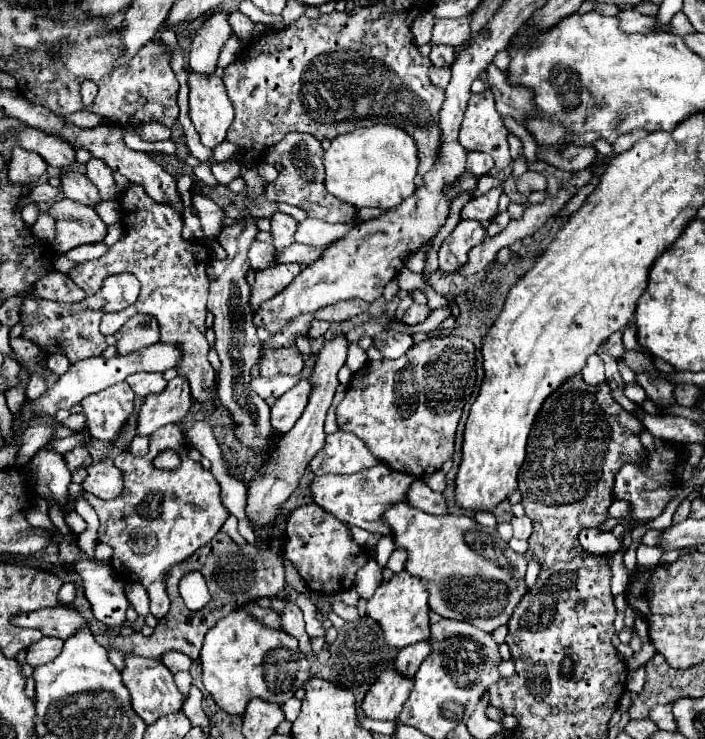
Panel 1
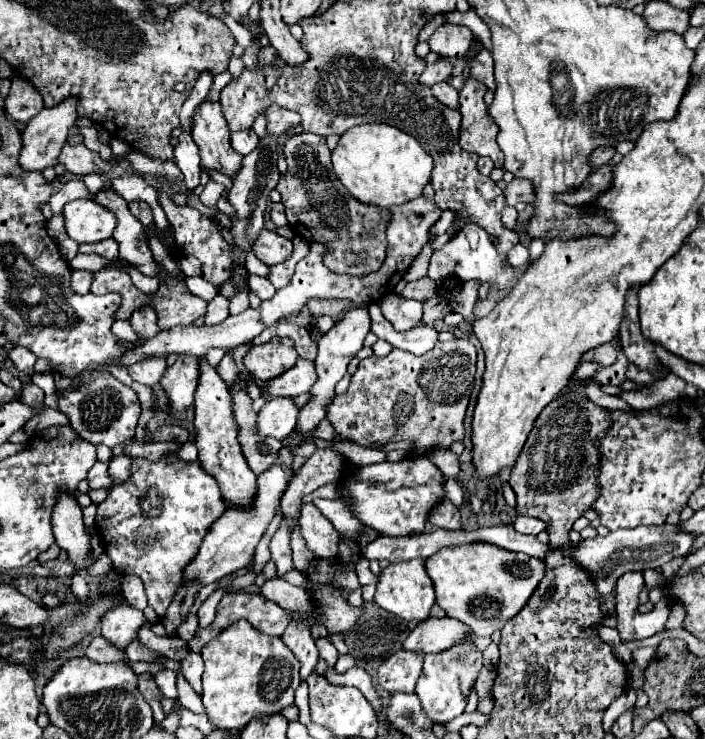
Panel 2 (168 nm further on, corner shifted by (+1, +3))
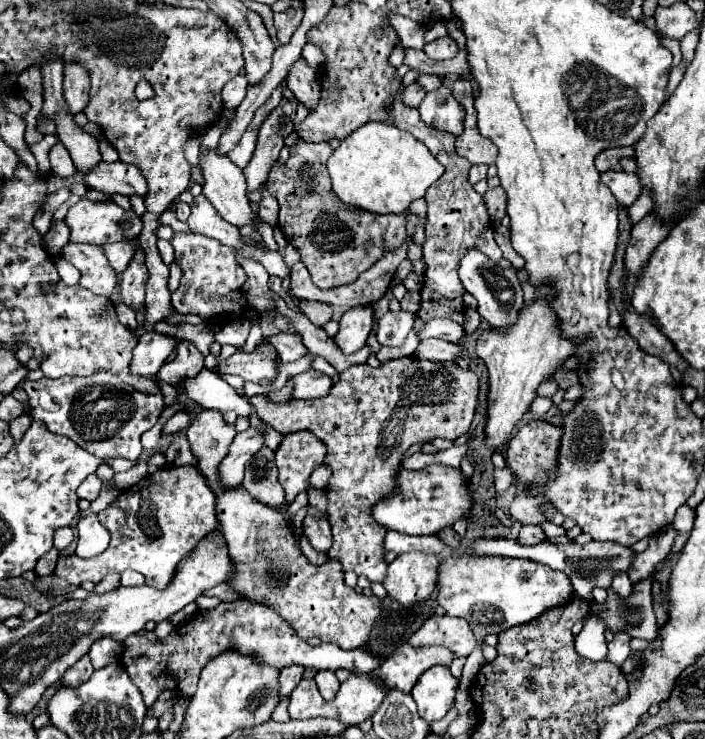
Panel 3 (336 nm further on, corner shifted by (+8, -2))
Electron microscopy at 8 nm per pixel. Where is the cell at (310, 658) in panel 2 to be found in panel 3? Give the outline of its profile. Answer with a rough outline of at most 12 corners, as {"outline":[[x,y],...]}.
{"outline":[[303,665],[283,667],[279,675],[281,697],[297,687]]}

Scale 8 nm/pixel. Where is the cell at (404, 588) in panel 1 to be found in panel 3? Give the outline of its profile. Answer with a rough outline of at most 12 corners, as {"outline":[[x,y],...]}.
{"outline":[[405,553],[389,563],[383,587],[407,609],[435,591],[439,559]]}

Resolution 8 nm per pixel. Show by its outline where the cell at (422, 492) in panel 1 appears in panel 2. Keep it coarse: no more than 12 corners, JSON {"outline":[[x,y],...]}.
{"outline":[[442,500],[428,518],[432,528],[460,530],[460,512]]}

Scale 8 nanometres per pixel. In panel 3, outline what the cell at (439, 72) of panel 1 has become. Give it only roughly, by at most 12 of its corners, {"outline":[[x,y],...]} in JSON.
{"outline":[[443,85],[419,105],[421,119],[453,135],[463,107]]}

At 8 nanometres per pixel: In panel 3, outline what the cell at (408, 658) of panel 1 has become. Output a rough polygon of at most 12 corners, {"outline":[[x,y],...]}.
{"outline":[[431,615],[409,639],[413,647],[441,645],[467,657],[475,637],[467,621]]}

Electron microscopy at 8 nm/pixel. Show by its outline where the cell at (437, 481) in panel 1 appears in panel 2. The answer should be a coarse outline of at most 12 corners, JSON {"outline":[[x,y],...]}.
{"outline":[[444,478],[448,500],[460,508],[464,504],[464,492],[456,480]]}

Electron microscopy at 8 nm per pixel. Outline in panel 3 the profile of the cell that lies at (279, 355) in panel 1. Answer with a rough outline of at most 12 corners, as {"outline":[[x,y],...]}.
{"outline":[[271,343],[219,363],[229,375],[269,387],[279,353]]}

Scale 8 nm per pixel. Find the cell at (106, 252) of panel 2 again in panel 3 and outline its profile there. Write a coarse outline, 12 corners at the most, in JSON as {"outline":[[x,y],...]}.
{"outline":[[125,241],[107,243],[103,249],[117,273],[129,265],[133,249]]}

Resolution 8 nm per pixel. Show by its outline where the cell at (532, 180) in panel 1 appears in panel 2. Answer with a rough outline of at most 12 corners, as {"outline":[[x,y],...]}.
{"outline":[[514,178],[504,190],[506,206],[532,204],[530,180]]}

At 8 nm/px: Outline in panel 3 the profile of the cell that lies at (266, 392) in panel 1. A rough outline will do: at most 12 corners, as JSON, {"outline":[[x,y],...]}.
{"outline":[[321,371],[293,375],[291,395],[315,399],[327,395],[333,379]]}

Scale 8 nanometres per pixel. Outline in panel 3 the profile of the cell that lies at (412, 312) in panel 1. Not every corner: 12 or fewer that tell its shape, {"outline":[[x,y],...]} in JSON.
{"outline":[[387,311],[377,341],[399,347],[415,325],[409,311]]}

